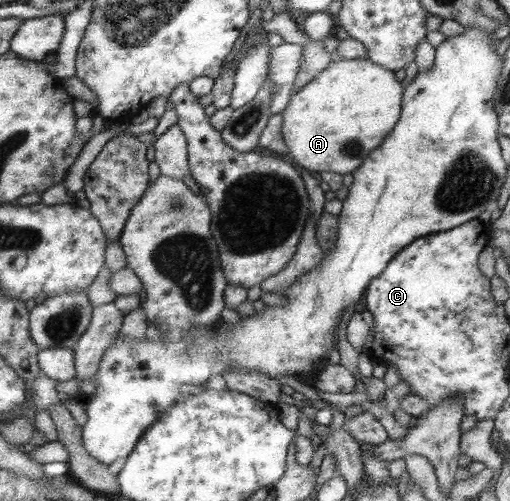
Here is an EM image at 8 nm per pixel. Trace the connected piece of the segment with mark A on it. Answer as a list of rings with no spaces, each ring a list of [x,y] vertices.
[[[367,58],[336,59],[302,90],[291,93],[282,115],[282,139],[288,157],[314,175],[320,171],[346,174],[358,168],[368,151],[377,149],[401,117],[400,83],[392,71]]]

